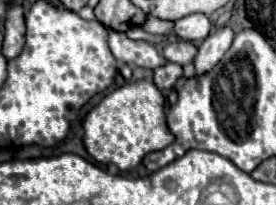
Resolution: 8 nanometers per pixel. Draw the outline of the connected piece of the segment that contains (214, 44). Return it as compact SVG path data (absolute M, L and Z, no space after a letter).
M222 26L214 34L210 34L200 44L198 54L194 58L196 74L204 74L212 70L222 60L222 56L228 52L228 48L232 46L232 40L234 40L234 30L230 26Z

